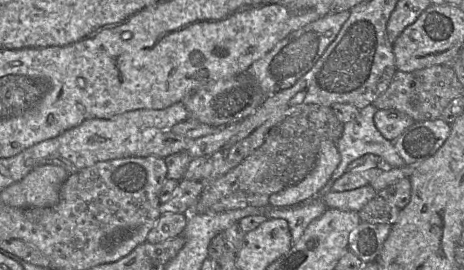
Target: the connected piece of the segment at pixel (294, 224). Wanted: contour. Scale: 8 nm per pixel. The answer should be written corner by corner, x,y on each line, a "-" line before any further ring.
319,196
291,208
268,208
264,212
267,218
285,219
290,228
292,245
302,237
306,227
319,218
327,207

